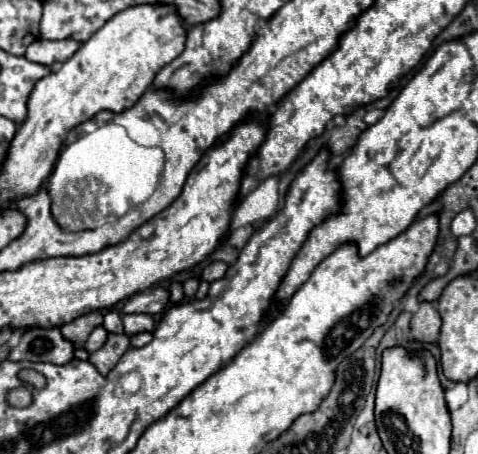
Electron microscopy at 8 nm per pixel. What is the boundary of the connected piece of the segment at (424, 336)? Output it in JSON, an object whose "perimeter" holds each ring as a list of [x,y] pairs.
{"perimeter":[[[423,301],[419,305],[419,311],[411,319],[413,339],[421,341],[421,343],[437,343],[439,329],[441,329],[441,317],[439,317],[437,309],[433,307],[433,303]]]}

